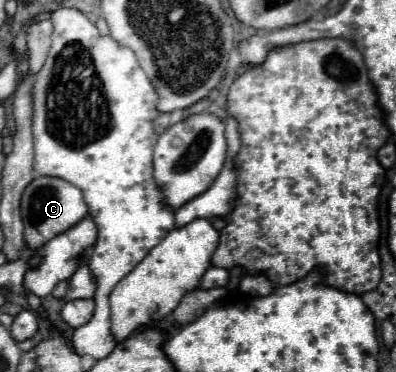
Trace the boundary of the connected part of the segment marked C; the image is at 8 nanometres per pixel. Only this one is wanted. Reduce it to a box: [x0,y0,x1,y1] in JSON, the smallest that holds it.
[21,177,89,249]

